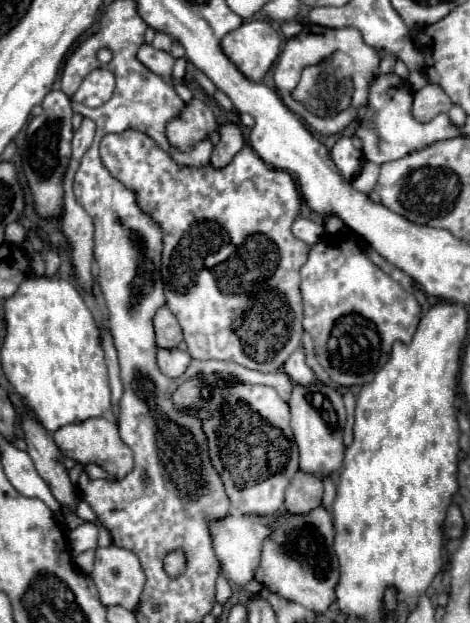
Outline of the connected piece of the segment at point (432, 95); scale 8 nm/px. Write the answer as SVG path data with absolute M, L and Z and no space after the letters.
M428 83L426 87L422 87L420 91L414 93L412 113L418 121L430 121L438 113L450 111L450 107L452 107L452 101L450 101L450 97L446 97L446 93L440 85Z

